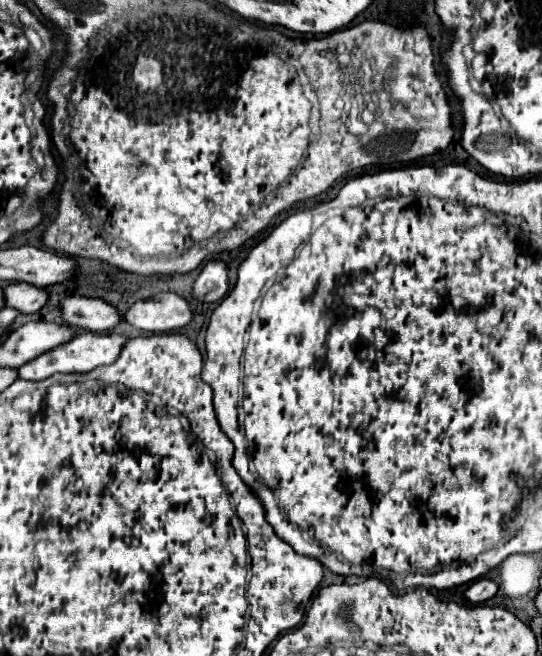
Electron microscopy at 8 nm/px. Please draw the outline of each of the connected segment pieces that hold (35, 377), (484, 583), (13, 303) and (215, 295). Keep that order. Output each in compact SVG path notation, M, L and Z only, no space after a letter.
M84 331L84 333L78 333L76 339L72 339L70 343L64 343L36 359L32 359L30 363L26 363L24 367L18 369L20 377L22 379L28 379L28 381L42 381L54 373L88 373L100 365L112 365L124 343L128 343L130 337L126 335L120 335L120 333L90 333L90 331Z
M484 577L484 579L478 579L476 583L470 585L470 589L466 591L466 599L470 603L478 605L478 603L484 603L484 601L492 599L496 595L496 591L498 591L498 583Z
M12 283L4 289L6 305L20 313L38 313L48 301L48 289L32 287L30 283Z
M208 261L194 283L194 297L206 303L220 301L228 293L228 267L224 261Z

